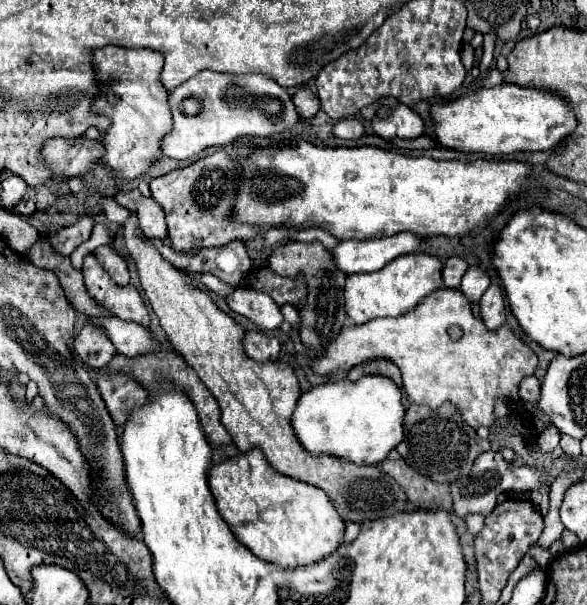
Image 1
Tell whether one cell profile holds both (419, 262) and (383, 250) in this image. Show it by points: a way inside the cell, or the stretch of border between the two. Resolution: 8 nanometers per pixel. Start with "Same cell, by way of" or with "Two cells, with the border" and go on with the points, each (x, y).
Two cells, with the border (347, 276), (352, 273), (373, 273), (383, 269), (384, 265), (396, 260), (398, 257), (427, 250)

